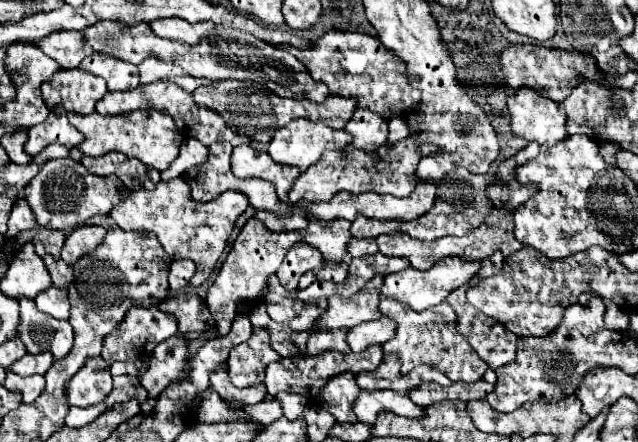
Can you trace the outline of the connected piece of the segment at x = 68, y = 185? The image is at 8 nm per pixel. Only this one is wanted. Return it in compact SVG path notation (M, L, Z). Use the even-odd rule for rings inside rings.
M70 158L48 160L38 172L38 176L34 176L34 180L30 180L30 184L24 190L24 196L30 208L34 210L38 224L42 228L64 232L82 226L92 216L110 214L110 210L116 208L122 200L126 200L128 194L130 190L120 182L118 176L94 176L80 162L74 162Z

